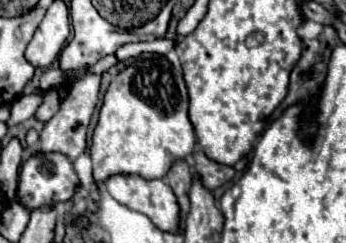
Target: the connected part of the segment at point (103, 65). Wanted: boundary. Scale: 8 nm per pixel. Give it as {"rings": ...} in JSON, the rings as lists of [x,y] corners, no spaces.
{"rings":[[[108,55],[108,57],[100,59],[94,67],[88,67],[88,69],[86,69],[86,73],[104,73],[104,71],[108,71],[112,65],[116,65],[116,63],[118,63],[116,55]]]}

